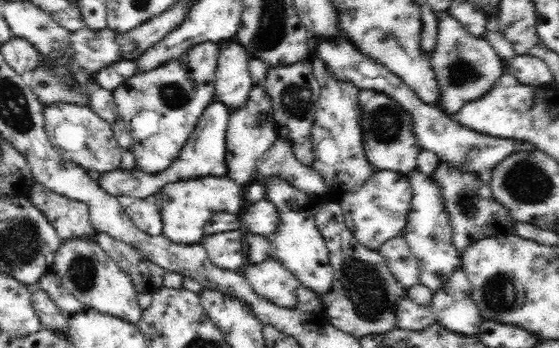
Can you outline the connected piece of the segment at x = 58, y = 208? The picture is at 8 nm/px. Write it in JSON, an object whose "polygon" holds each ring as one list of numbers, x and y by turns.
{"polygon":[[44,184,31,186,28,199,45,213,45,217,63,240,71,238,93,238,97,231,92,226,89,206,78,200,71,200,49,190]]}

